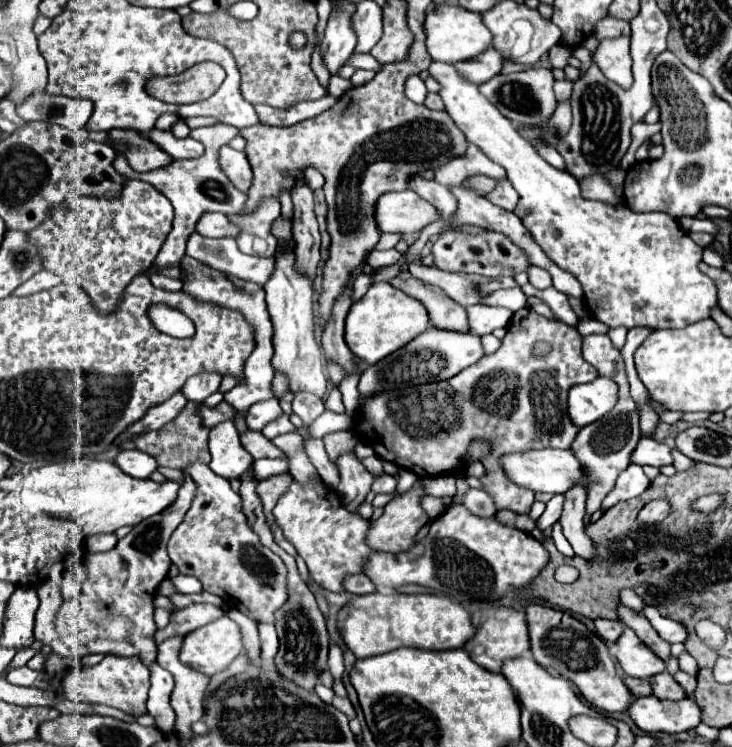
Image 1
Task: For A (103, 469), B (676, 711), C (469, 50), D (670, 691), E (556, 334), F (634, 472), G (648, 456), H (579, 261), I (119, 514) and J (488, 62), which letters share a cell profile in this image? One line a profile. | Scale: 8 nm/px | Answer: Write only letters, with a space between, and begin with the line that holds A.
A I
B
C
D
E
F
G
H
J

